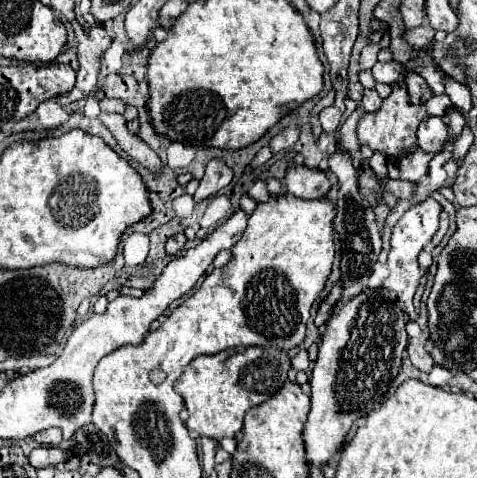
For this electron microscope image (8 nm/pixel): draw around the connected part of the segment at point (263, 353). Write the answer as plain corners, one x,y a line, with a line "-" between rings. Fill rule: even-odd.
229,349
219,355
193,359
181,375
181,381
177,381
177,393
185,399
189,411
187,429
195,431
199,437
217,441
225,437
233,439
243,429
245,413
283,387
289,367
289,355
281,349

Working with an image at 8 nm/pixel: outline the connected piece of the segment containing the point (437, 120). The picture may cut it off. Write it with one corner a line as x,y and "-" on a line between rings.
427,117
421,121
419,129
417,129
417,139
419,139
419,147
425,151
425,153
441,153
443,145
447,143
449,139
449,133
447,133
447,123
443,121
443,117

